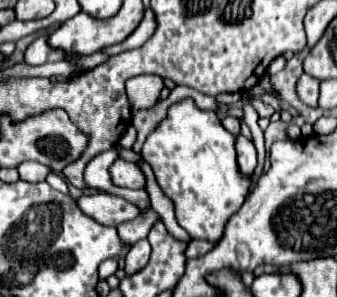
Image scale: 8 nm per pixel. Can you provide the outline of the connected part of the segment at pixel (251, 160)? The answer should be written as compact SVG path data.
M238 135L236 137L236 153L238 153L238 165L242 165L242 173L252 173L258 165L258 153L256 153L252 139Z

